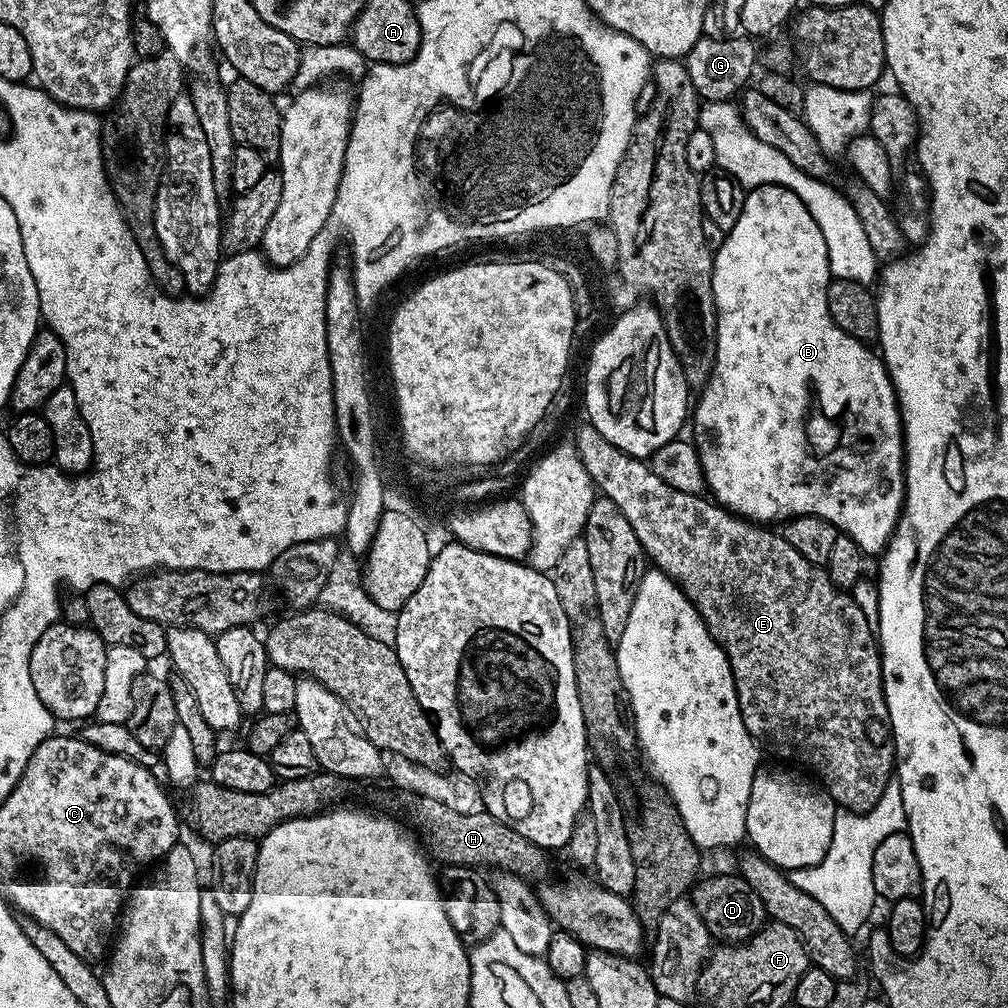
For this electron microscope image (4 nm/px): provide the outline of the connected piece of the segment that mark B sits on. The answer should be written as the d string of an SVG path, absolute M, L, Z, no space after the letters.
M761 184L759 188L751 189L744 197L744 209L738 218L738 222L734 222L732 229L725 235L722 246L715 249L712 258L714 306L716 307L716 361L714 362L711 378L708 379L708 383L704 385L699 393L699 396L701 395L700 401L697 404L695 401L694 411L690 416L690 428L692 424L692 432L696 435L694 437L696 454L700 458L700 465L704 471L704 483L707 491L710 493L711 499L719 504L720 507L726 508L730 512L735 512L737 516L753 522L772 522L768 520L783 522L793 516L826 518L841 533L852 538L864 554L870 554L870 552L880 554L888 547L888 542L896 529L896 523L900 521L900 514L904 510L904 423L900 421L900 404L896 401L896 387L892 385L888 367L884 364L883 359L869 345L863 344L861 340L855 340L850 334L842 331L830 318L830 310L826 306L826 290L828 289L829 279L826 238L822 238L822 230L818 230L818 222L814 222L810 210L806 210L806 206L800 201L798 194L794 194L789 188L783 188L781 184Z

